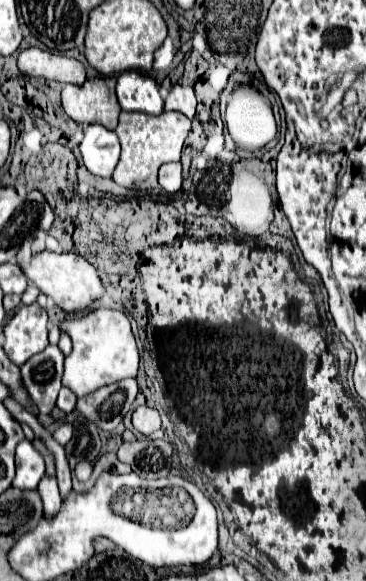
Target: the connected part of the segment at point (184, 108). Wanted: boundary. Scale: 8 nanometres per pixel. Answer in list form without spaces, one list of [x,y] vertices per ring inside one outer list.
[[[175,85],[165,99],[165,111],[179,111],[189,119],[195,117],[195,107],[197,107],[197,99],[191,87]]]

